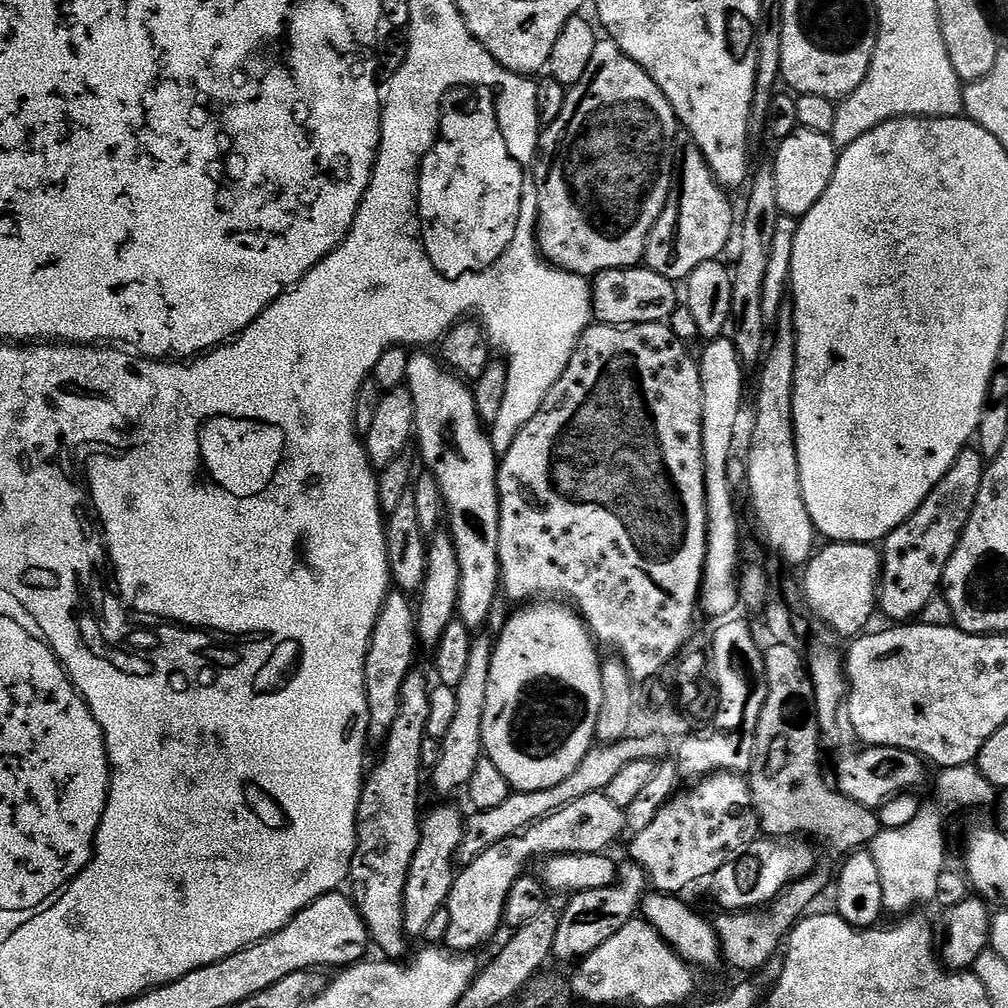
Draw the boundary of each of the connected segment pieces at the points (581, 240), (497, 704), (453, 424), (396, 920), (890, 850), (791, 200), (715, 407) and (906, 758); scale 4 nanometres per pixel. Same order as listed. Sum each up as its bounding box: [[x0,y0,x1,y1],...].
[[534,39,678,278],[482,602,602,792],[406,351,502,630],[348,670,430,962],[870,763,996,913],[774,127,838,218],[698,338,745,618],[832,743,926,810]]

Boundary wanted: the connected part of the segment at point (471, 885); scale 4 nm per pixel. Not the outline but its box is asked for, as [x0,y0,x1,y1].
[443,794,625,953]

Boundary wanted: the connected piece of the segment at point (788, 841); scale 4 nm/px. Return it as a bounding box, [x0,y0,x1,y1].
[710,838,816,913]

